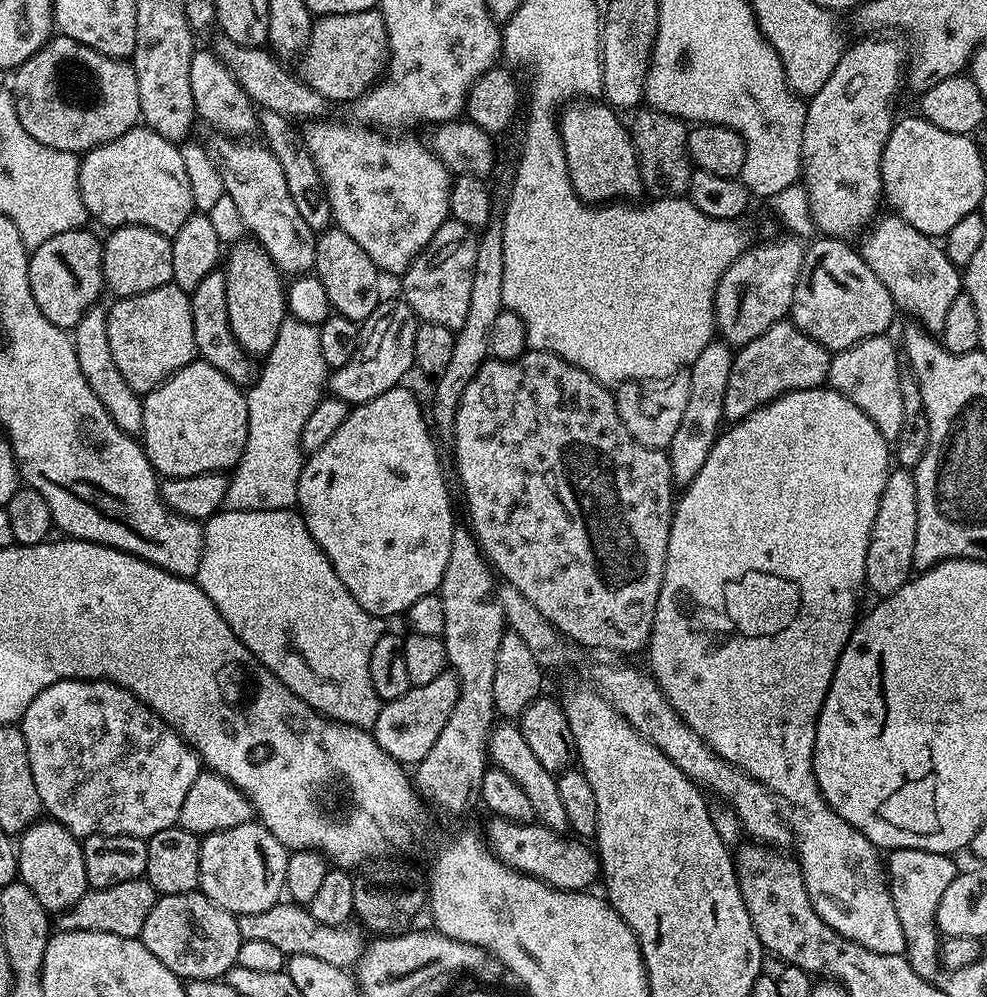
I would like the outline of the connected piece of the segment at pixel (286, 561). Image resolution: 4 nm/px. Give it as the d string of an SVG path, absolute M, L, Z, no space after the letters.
M290 508L238 510L237 512L221 510L213 514L209 520L203 521L202 531L204 533L202 558L198 562L198 570L194 579L206 594L206 598L210 598L210 602L214 602L214 606L218 606L218 614L222 614L222 618L226 618L230 630L234 630L238 639L260 659L260 663L265 664L295 696L302 698L315 712L327 719L337 720L339 724L351 724L353 728L375 729L382 701L378 698L378 694L374 694L374 682L370 682L370 650L374 650L374 642L378 642L378 638L384 636L385 621L379 616L362 610L362 606L358 606L354 594L350 594L350 590L346 590L342 578L338 578L330 558L326 558L326 554L318 546L318 542L314 542L314 538L299 511Z

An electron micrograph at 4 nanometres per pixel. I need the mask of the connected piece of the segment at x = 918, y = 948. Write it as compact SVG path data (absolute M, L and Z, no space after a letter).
M893 848L886 856L888 889L906 938L906 955L910 966L923 980L935 981L942 972L938 951L936 911L944 893L944 885L958 875L958 867L951 855L934 854L930 850Z

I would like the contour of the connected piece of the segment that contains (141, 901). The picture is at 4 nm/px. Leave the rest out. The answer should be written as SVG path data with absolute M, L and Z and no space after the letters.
M147 878L118 882L118 886L93 888L82 894L82 898L74 902L74 906L59 913L55 917L54 924L62 932L90 930L102 934L118 934L122 938L139 937L142 926L146 926L146 918L150 910L154 910L157 899L158 893L154 890L154 886L150 886Z

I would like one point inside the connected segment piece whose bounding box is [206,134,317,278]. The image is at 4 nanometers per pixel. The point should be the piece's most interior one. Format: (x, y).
(253, 180)

